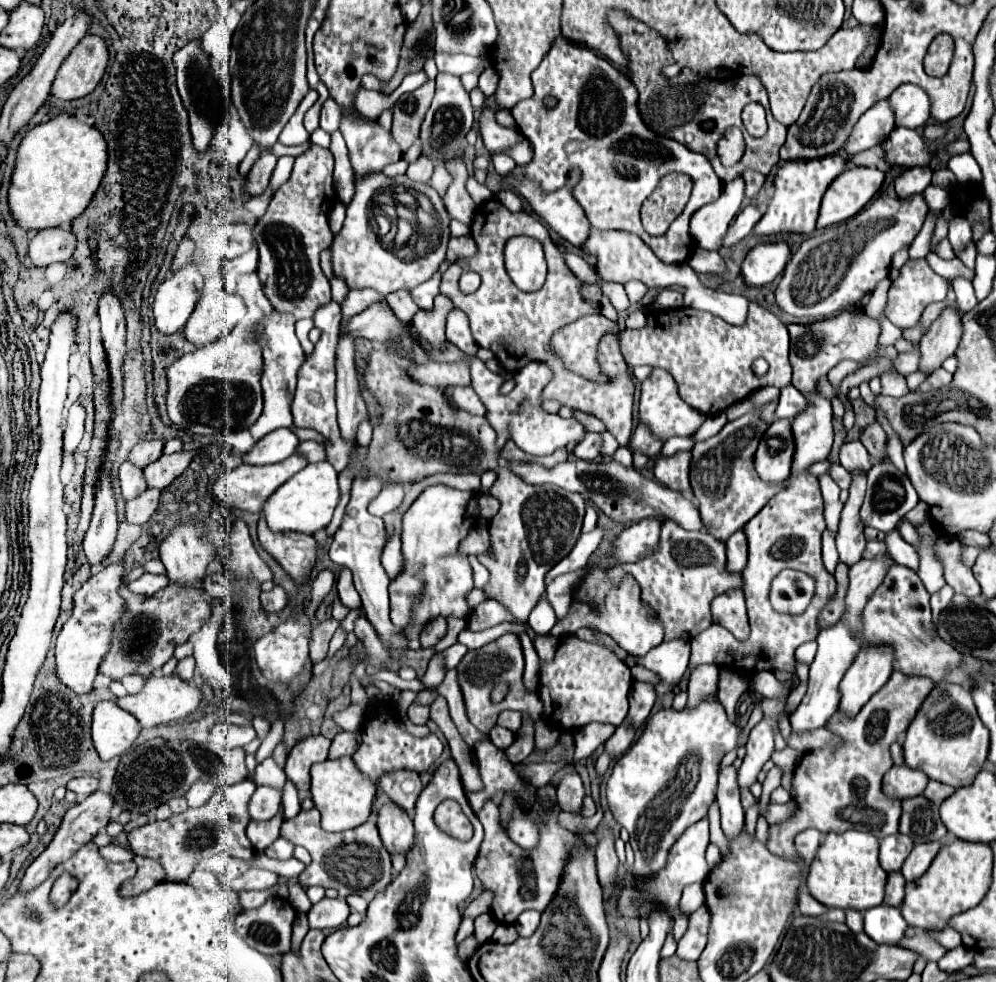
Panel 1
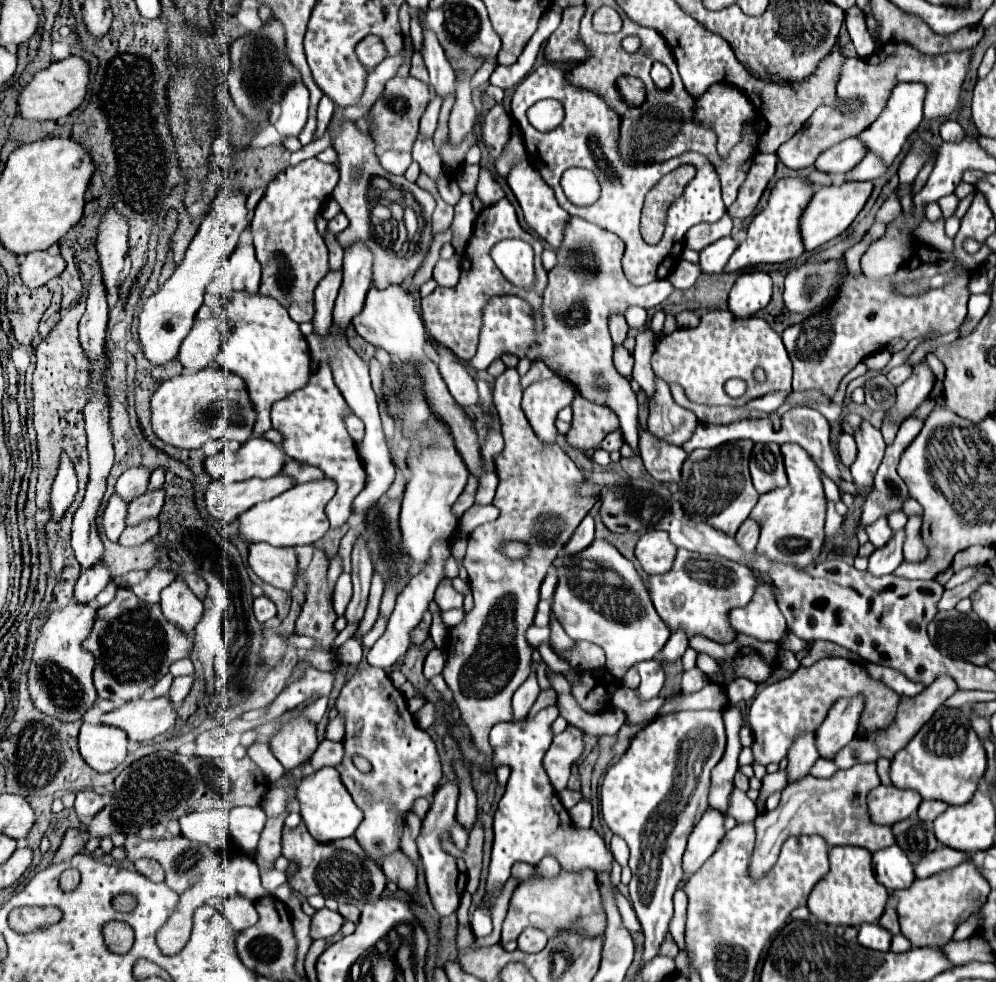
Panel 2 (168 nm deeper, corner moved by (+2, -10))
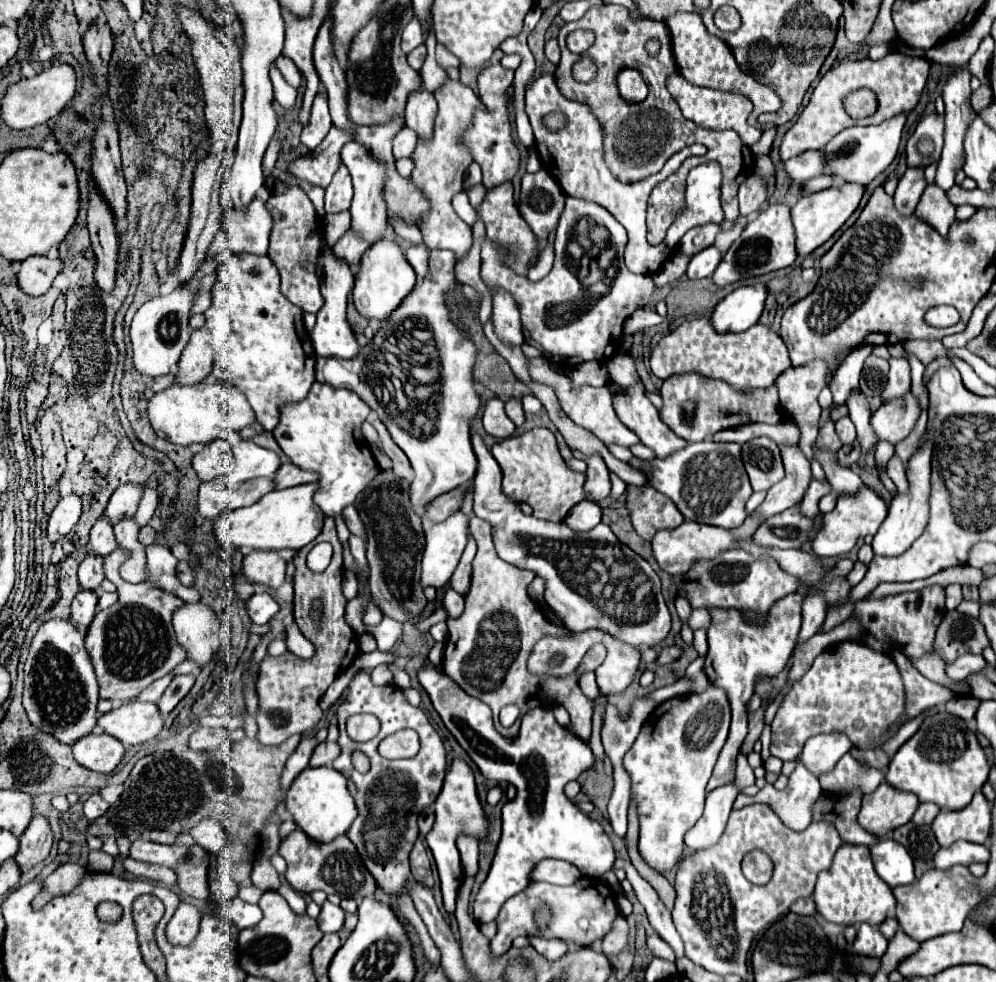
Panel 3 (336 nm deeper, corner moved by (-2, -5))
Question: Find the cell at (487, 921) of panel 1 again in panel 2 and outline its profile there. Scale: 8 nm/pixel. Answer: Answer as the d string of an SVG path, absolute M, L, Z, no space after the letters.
M557 706L543 708L533 720L521 720L521 722L501 722L501 738L493 738L493 758L481 756L473 744L471 736L465 728L453 728L451 734L459 742L459 748L465 752L469 760L473 760L483 772L487 772L491 766L509 764L511 766L511 778L507 782L507 790L503 798L497 804L495 812L495 842L491 852L491 866L489 866L489 878L487 878L487 894L479 906L479 910L471 918L471 930L477 938L489 936L491 916L487 912L487 900L489 894L497 894L501 886L511 876L511 866L515 862L527 862L527 864L539 864L539 860L547 854L553 854L559 864L565 870L583 870L591 868L595 872L609 872L611 870L611 852L607 850L603 838L593 830L581 830L573 826L567 810L559 802L559 796L555 788L551 786L545 768L543 768L543 756L551 746L551 722L559 716Z

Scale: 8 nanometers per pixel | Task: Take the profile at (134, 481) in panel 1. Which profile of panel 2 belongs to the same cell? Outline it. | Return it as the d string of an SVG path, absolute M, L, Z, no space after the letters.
M111 496L109 504L103 512L103 528L109 536L109 540L117 542L117 538L121 536L123 528L125 528L125 512L127 512L129 504L125 504L125 500L121 500L119 496Z

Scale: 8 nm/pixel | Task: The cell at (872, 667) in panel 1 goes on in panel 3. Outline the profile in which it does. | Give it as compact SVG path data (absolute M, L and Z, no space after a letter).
M829 733L829 735L817 735L817 737L811 737L801 755L797 757L801 763L805 763L805 767L821 777L825 773L829 773L837 761L851 749L851 741L843 735L843 733Z

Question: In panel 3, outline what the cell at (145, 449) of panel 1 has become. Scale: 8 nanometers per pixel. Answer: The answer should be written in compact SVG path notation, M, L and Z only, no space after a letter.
M123 485L119 487L113 495L111 501L105 509L105 519L109 519L109 523L117 525L121 519L131 519L137 511L139 499L141 499L141 485Z

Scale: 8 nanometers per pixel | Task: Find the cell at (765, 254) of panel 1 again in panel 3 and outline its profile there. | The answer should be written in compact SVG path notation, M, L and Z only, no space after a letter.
M763 283L739 287L715 305L709 321L713 323L715 331L741 333L759 321L765 299L767 285Z

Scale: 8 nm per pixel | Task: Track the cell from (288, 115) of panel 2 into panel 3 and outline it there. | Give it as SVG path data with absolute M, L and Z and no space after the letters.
M279 55L277 57L277 61L275 61L275 65L277 65L277 69L281 71L281 75L283 75L283 79L291 85L291 87L299 87L301 85L301 73L299 73L299 69L295 67L295 63L289 59L289 57L283 57L283 55Z

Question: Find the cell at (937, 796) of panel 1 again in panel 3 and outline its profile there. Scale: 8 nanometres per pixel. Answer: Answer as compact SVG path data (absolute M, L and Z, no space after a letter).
M921 803L911 821L917 825L931 825L933 819L937 817L937 813L939 813L939 807L935 803Z

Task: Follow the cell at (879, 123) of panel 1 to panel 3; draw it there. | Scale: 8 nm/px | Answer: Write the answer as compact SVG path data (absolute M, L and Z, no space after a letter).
M805 151L805 153L785 161L783 165L785 165L785 171L791 177L791 181L799 183L799 181L821 175L825 169L825 157L821 155L821 151Z

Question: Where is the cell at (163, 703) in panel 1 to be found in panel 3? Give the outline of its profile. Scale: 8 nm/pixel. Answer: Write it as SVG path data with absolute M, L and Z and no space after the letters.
M129 701L99 717L97 727L117 737L125 747L133 747L157 737L163 727L163 717L155 703Z

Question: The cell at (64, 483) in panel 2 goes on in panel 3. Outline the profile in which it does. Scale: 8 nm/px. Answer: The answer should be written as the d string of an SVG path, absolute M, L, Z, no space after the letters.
M63 495L53 509L47 525L47 537L51 543L61 541L79 521L81 515L81 499L77 495Z

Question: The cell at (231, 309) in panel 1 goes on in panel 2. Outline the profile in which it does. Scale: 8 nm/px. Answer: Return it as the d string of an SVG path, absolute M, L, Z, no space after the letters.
M215 316L207 320L197 320L189 332L189 336L183 340L179 348L179 362L187 372L197 372L207 368L217 352L223 340L229 336L229 326L225 320L219 320Z

